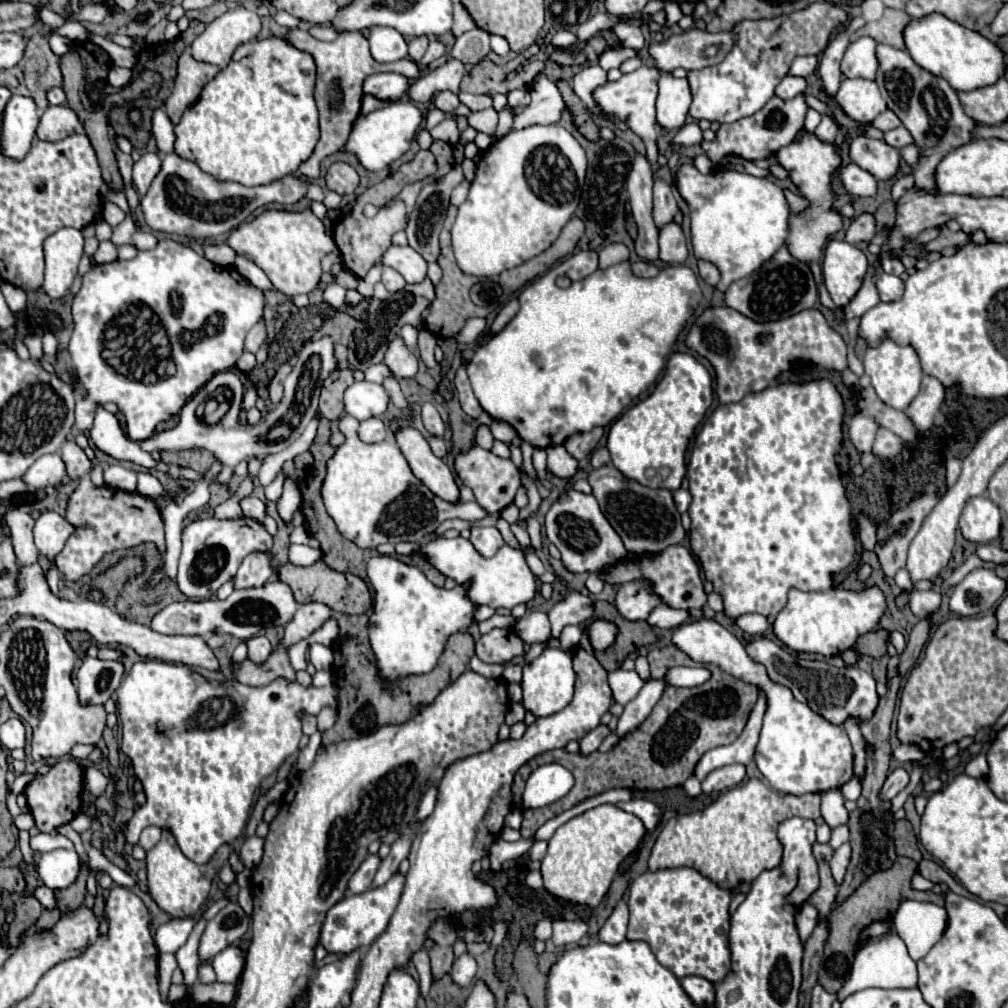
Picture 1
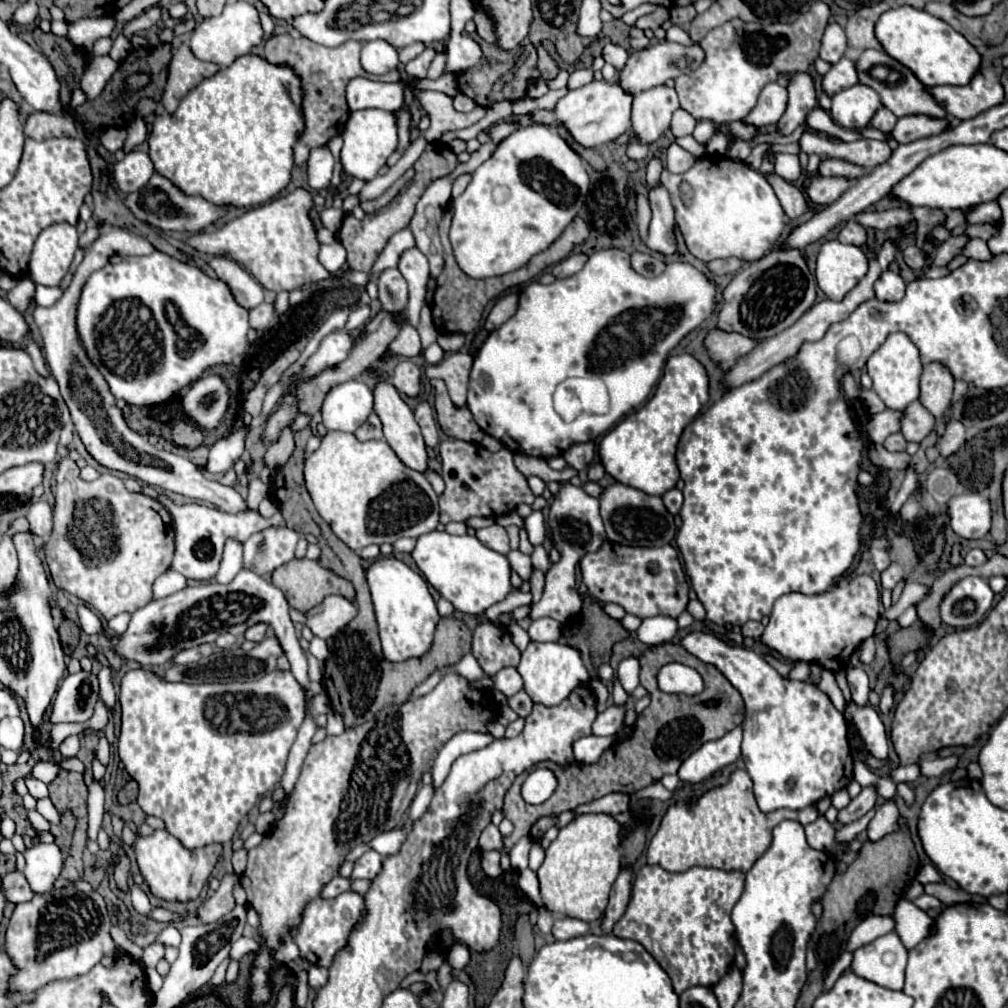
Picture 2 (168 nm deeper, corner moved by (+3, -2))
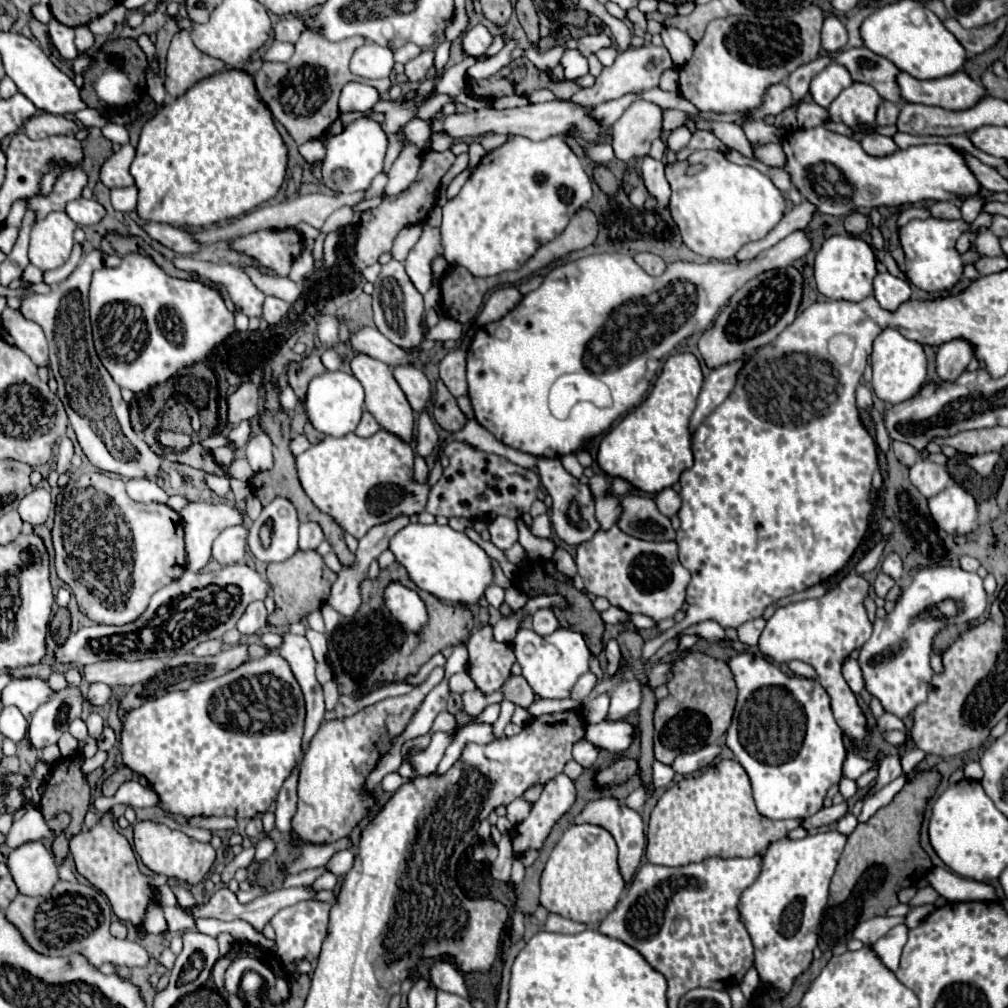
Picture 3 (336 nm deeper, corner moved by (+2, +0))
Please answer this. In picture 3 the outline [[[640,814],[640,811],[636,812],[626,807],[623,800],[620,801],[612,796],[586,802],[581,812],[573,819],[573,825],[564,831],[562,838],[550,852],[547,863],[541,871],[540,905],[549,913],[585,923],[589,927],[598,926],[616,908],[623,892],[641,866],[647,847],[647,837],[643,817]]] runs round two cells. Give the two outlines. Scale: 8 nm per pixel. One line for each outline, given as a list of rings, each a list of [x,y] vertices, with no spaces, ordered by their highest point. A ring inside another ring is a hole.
[[[603,797],[593,801],[586,802],[581,812],[573,819],[573,824],[593,824],[607,829],[618,846],[618,867],[622,874],[624,884],[630,884],[637,869],[641,866],[641,861],[645,855],[645,847],[647,847],[647,837],[645,825],[642,821],[640,811],[632,810],[625,806],[623,800],[615,799],[615,797]]]
[[[573,824],[548,856],[539,881],[539,903],[549,913],[598,926],[618,904],[628,887],[618,867],[618,846],[607,829],[593,824]]]

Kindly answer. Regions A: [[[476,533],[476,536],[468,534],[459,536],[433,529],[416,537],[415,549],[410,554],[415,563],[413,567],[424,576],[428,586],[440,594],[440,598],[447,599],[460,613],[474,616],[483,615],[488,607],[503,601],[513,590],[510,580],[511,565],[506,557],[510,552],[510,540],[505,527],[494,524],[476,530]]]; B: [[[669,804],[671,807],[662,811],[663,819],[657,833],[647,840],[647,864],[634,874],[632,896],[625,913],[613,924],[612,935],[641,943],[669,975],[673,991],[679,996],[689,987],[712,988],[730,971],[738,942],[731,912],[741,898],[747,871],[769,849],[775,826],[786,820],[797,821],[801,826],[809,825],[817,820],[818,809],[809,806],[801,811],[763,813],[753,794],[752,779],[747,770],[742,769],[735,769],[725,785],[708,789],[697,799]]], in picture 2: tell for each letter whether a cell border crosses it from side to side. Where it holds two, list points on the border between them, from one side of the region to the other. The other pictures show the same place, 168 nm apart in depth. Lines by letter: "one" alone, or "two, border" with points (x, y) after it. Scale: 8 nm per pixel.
A: two, border (476, 535), (490, 549), (506, 555)
B: two, border (647, 864), (656, 864), (670, 872), (697, 865), (736, 869), (745, 874)

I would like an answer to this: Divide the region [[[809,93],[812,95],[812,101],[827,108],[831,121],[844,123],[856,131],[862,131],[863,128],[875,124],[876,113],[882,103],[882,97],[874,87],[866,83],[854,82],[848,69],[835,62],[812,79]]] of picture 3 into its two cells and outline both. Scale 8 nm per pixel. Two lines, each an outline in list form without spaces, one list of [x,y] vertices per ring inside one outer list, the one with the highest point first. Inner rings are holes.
[[[833,62],[812,79],[809,92],[812,95],[811,100],[817,105],[827,107],[852,83],[855,82],[848,69]]]
[[[855,82],[841,91],[826,108],[831,121],[844,123],[852,130],[862,131],[863,128],[875,124],[880,103],[882,97],[874,87]]]

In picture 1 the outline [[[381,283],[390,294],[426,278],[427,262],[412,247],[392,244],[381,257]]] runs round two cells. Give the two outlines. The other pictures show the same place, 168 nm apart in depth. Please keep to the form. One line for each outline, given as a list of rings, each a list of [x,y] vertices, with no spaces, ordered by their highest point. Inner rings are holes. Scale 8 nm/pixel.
[[[392,244],[381,257],[380,265],[392,267],[406,280],[406,284],[420,283],[426,278],[427,262],[412,247]]]
[[[382,266],[381,283],[384,284],[384,287],[386,287],[390,294],[393,294],[404,289],[406,280],[392,267]]]

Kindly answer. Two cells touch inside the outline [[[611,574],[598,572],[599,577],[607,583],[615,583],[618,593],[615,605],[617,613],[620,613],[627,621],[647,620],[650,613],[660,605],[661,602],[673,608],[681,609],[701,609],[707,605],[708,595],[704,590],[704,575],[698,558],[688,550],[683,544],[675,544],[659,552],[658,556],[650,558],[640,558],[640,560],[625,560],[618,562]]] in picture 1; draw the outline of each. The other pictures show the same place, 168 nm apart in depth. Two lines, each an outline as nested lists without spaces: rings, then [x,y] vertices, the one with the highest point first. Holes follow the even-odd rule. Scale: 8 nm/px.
[[[675,544],[659,552],[658,556],[652,556],[650,558],[640,558],[640,560],[625,560],[618,562],[613,568],[612,577],[606,577],[611,574],[605,572],[598,572],[599,577],[607,583],[608,586],[611,583],[615,583],[614,586],[632,581],[634,579],[644,577],[650,579],[654,584],[656,593],[662,597],[662,602],[666,605],[670,605],[673,608],[681,609],[701,609],[707,605],[708,595],[704,590],[704,575],[698,558],[695,554],[688,550],[683,544]]]
[[[644,577],[619,584],[616,589],[618,593],[612,603],[617,613],[627,621],[647,620],[650,613],[662,602],[652,581]]]

